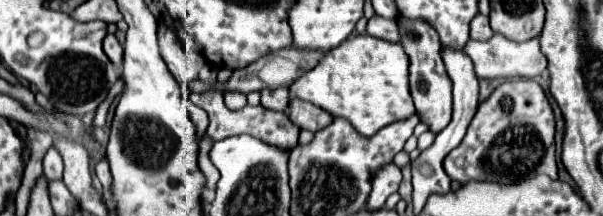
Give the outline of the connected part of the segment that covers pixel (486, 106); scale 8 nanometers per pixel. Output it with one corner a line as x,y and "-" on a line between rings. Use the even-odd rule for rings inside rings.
508,81
480,103
462,143
444,159
450,179
460,181
502,181
512,183
540,173
558,179
556,147
554,147
554,113
536,81

